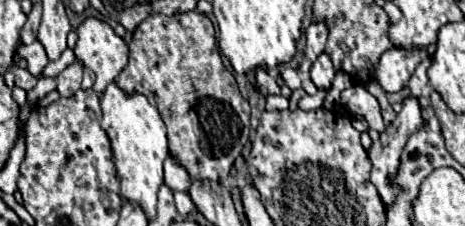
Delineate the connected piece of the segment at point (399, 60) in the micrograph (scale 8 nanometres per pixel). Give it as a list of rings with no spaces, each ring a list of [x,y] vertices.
[[[435,44],[421,47],[421,51],[401,51],[401,47],[391,47],[381,55],[375,69],[375,79],[387,93],[401,91],[409,83],[415,67],[433,51],[436,51]]]

